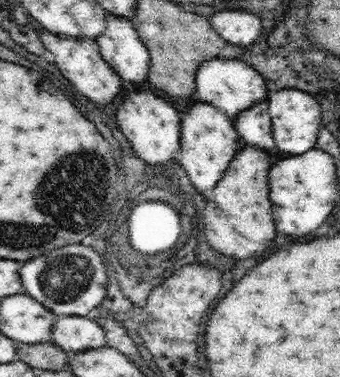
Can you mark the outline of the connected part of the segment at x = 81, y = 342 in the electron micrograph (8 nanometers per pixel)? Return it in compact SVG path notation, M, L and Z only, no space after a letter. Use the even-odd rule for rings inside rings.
M57 316L52 325L52 342L66 351L82 352L105 346L105 333L87 316Z

